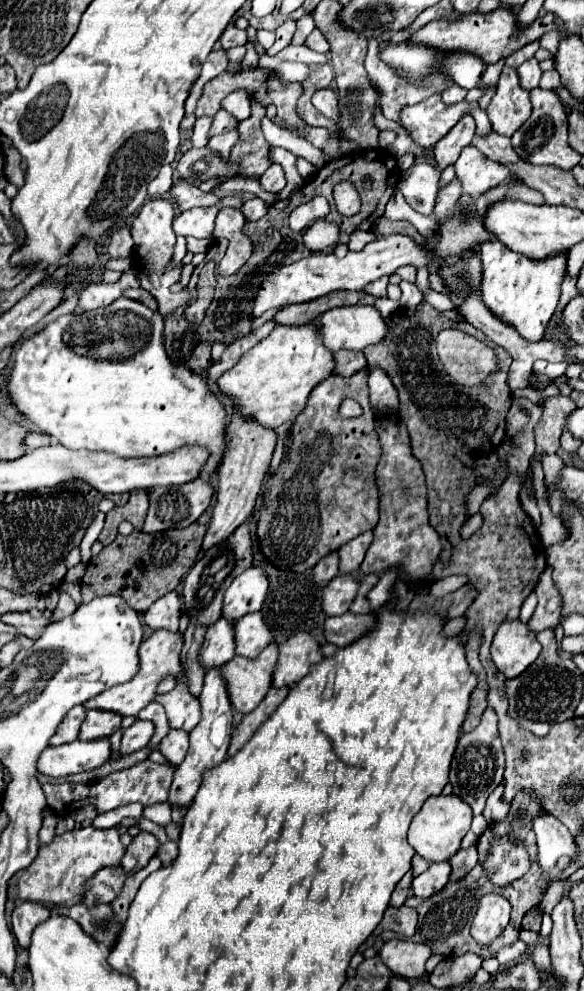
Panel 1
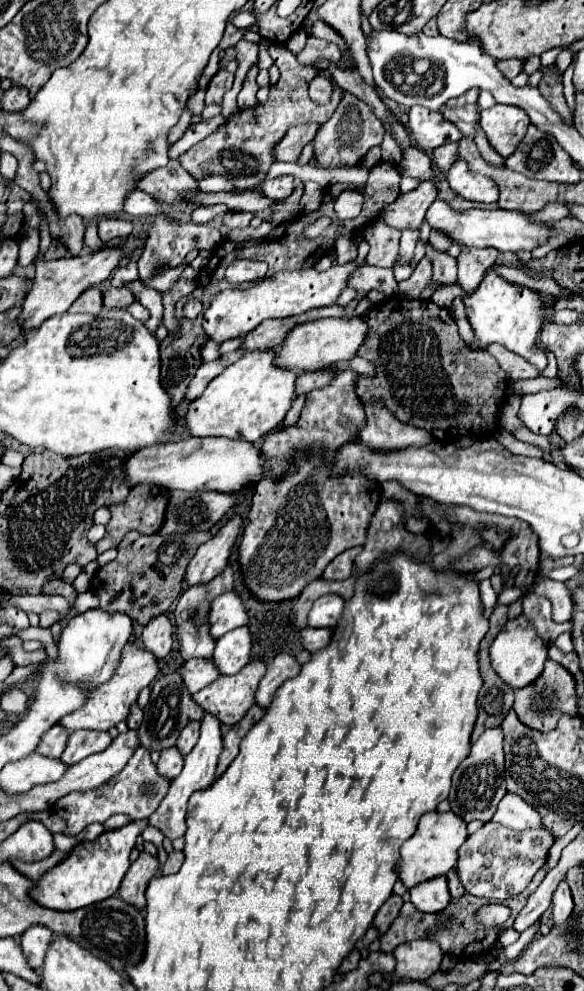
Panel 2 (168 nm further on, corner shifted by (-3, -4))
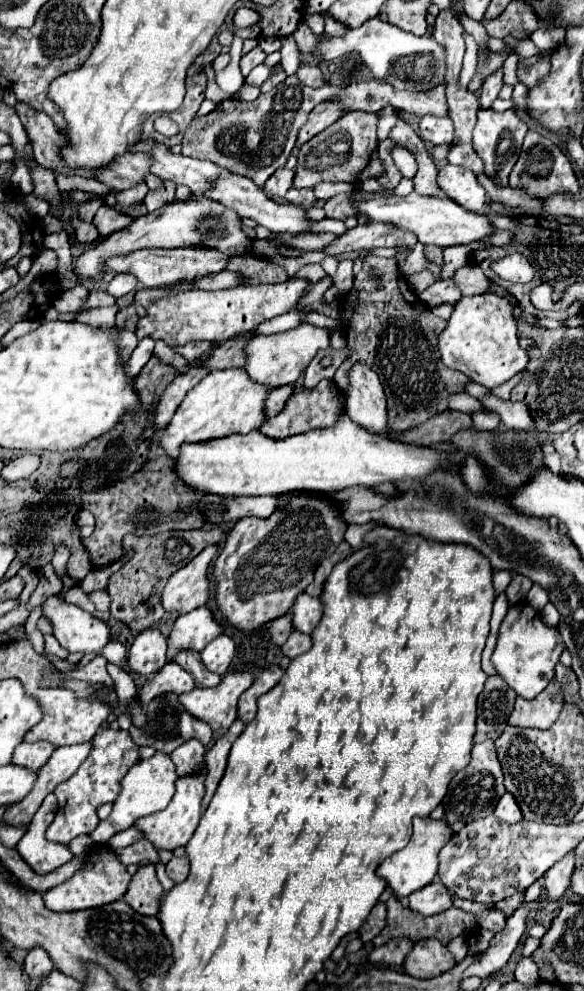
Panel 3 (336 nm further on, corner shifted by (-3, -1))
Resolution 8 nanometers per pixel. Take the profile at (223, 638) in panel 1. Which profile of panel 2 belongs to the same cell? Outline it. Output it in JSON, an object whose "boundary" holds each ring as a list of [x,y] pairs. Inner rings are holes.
{"boundary":[[[189,660],[181,664],[181,678],[187,686],[187,690],[191,694],[199,692],[201,688],[205,688],[207,684],[211,684],[213,680],[217,680],[219,670],[215,668],[213,660]]]}

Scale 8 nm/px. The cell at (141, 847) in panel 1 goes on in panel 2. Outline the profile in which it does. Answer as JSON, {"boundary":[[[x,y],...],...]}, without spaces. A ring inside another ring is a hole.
{"boundary":[[[141,852],[141,856],[131,864],[129,872],[125,874],[119,896],[133,904],[135,908],[145,908],[145,888],[151,878],[155,878],[159,872],[159,860],[147,852]]]}

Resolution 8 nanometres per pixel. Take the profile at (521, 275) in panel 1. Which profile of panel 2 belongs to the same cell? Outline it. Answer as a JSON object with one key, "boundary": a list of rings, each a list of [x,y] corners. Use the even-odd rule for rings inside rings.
{"boundary":[[[487,270],[483,282],[477,286],[477,290],[463,298],[467,320],[473,328],[475,340],[473,344],[467,344],[471,350],[485,350],[491,344],[503,344],[513,354],[525,358],[531,362],[537,370],[543,370],[547,366],[547,356],[543,350],[537,348],[537,334],[543,326],[543,316],[549,312],[547,304],[539,298],[537,292],[517,286],[501,278],[495,270]]]}

